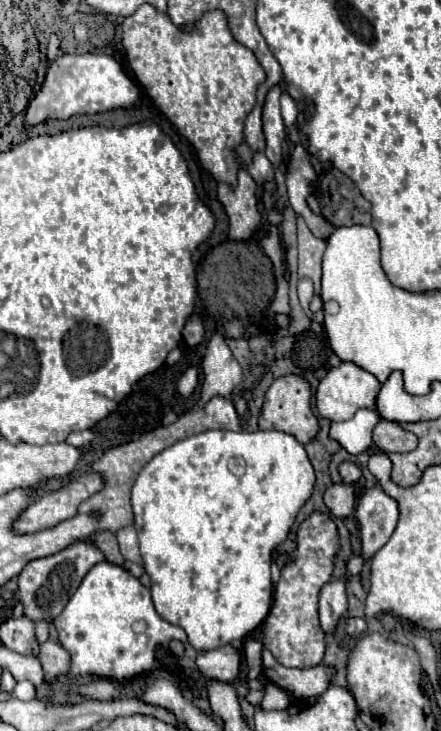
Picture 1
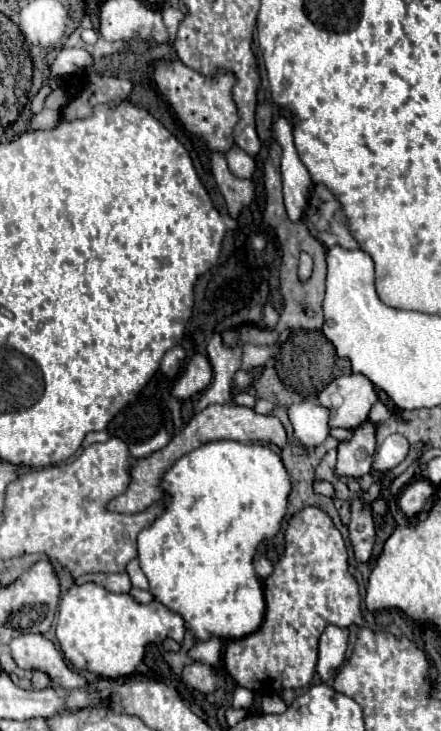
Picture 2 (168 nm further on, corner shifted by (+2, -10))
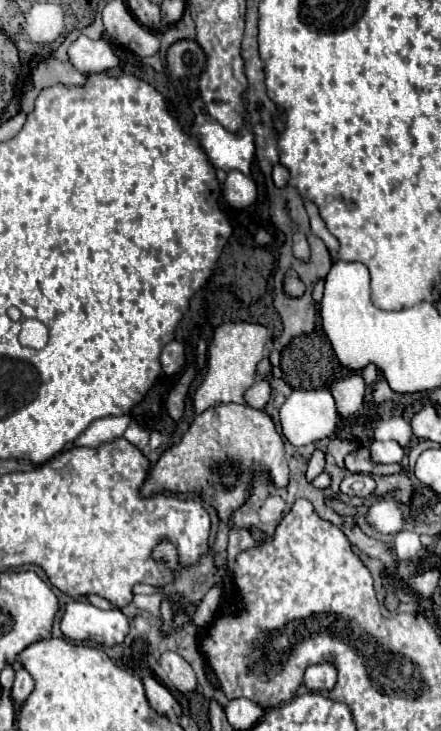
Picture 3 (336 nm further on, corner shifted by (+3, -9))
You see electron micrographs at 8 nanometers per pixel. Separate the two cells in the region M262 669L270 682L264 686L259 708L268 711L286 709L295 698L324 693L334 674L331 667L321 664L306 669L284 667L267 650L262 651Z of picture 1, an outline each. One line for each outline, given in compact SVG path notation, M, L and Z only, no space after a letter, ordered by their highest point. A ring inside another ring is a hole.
M262 651L263 675L280 689L288 691L293 698L310 698L322 694L331 686L333 670L318 664L306 669L284 667L270 651Z
M269 682L268 685L264 686L264 696L260 702L259 708L268 711L280 711L286 709L290 702L294 699L292 694L284 689L280 689L277 685Z

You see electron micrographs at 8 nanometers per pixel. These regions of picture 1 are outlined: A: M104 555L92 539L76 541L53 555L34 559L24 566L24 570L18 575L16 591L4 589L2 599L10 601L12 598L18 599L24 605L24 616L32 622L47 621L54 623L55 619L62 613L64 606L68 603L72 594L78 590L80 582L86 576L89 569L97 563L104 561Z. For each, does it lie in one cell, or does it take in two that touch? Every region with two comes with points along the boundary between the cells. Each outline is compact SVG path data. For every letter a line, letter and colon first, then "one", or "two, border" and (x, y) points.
A: one

